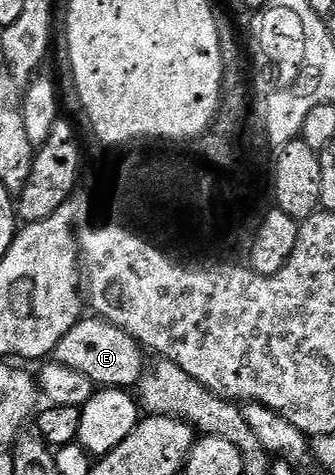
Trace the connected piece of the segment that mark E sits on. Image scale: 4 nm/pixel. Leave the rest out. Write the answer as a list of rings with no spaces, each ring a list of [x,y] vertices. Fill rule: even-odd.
[[[99,317],[91,318],[79,319],[70,329],[70,333],[66,333],[62,341],[58,341],[54,352],[55,362],[82,373],[100,389],[135,388],[146,370],[146,351],[141,340],[126,333],[117,323],[110,323]]]

